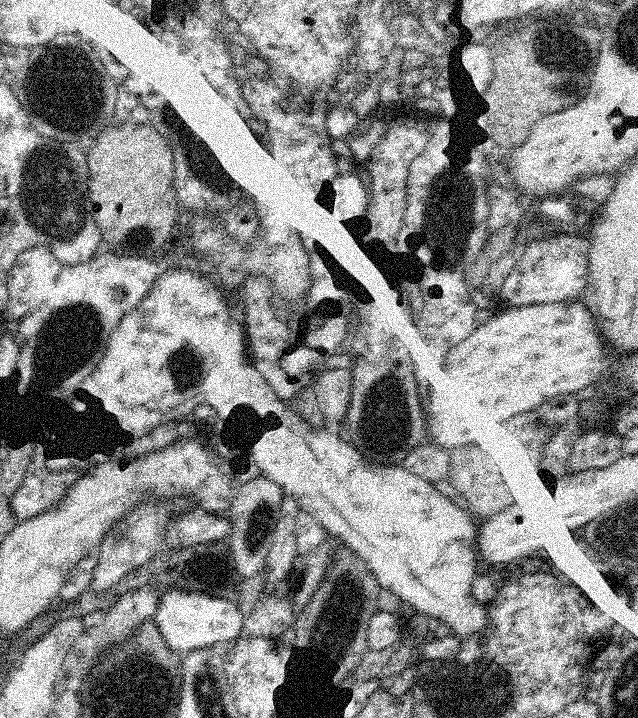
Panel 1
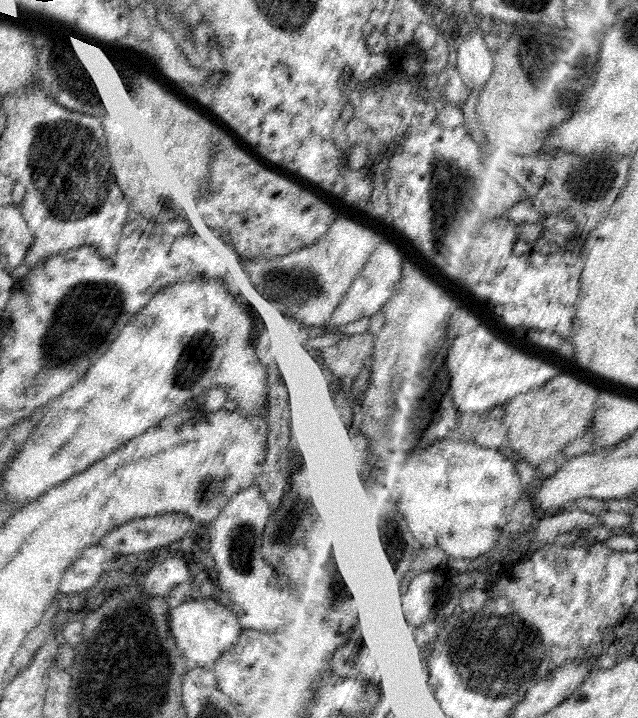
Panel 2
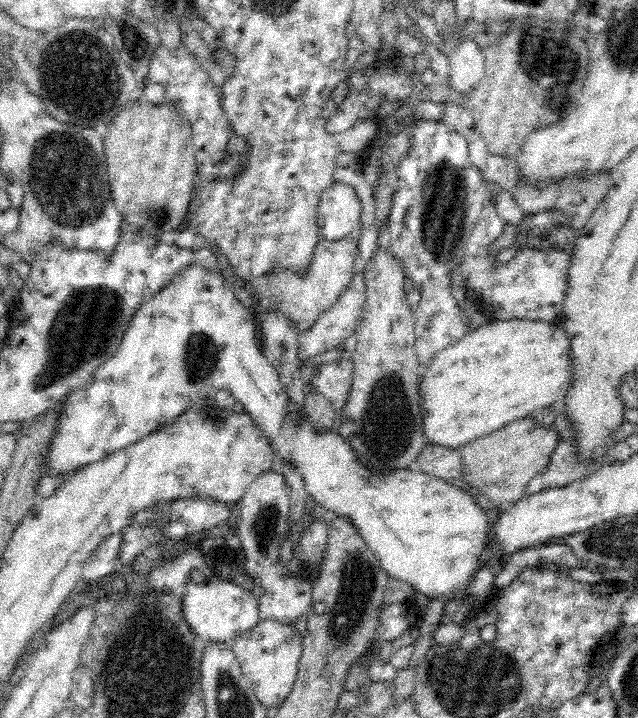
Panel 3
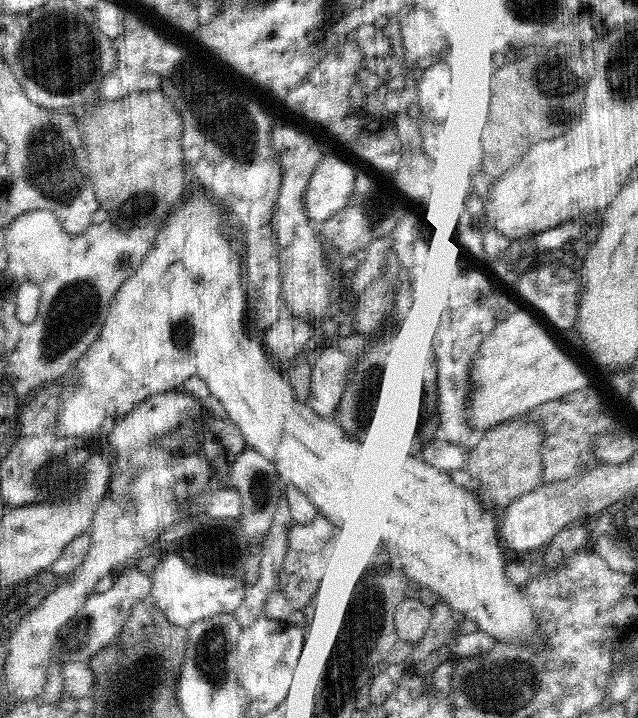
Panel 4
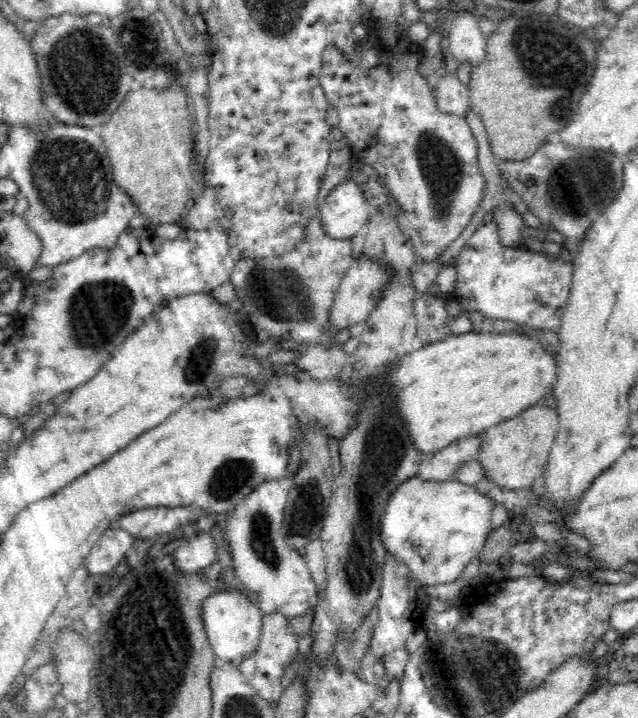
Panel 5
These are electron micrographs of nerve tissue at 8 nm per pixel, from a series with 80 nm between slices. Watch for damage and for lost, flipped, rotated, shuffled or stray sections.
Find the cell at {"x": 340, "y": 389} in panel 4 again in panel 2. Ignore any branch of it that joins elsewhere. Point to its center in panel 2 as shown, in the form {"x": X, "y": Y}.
{"x": 347, "y": 359}

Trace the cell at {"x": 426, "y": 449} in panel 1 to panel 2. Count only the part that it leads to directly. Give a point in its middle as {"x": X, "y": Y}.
{"x": 484, "y": 430}

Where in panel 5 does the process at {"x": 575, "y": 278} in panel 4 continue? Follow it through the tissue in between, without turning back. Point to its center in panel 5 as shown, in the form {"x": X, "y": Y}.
{"x": 510, "y": 285}

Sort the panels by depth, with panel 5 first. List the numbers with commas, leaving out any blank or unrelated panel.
5, 2, 3, 1, 4

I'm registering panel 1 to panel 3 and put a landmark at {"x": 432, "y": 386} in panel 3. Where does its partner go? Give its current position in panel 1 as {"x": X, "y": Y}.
{"x": 428, "y": 390}

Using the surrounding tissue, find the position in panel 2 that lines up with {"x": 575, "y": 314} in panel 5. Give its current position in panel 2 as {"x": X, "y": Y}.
{"x": 588, "y": 316}

